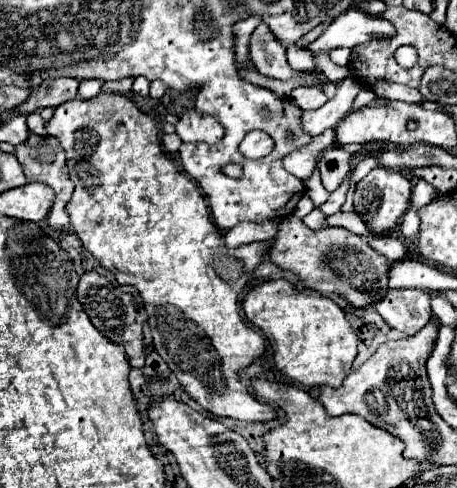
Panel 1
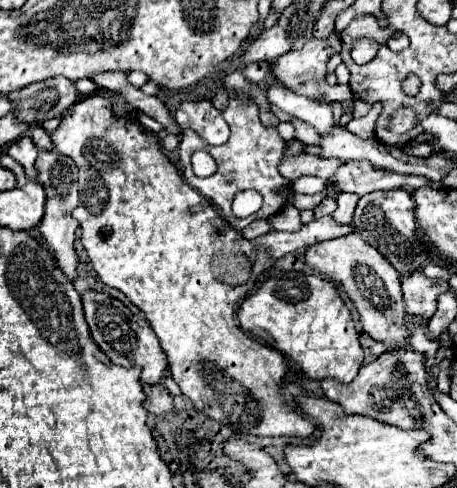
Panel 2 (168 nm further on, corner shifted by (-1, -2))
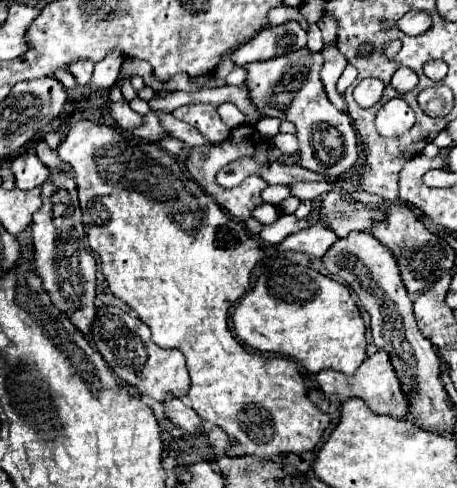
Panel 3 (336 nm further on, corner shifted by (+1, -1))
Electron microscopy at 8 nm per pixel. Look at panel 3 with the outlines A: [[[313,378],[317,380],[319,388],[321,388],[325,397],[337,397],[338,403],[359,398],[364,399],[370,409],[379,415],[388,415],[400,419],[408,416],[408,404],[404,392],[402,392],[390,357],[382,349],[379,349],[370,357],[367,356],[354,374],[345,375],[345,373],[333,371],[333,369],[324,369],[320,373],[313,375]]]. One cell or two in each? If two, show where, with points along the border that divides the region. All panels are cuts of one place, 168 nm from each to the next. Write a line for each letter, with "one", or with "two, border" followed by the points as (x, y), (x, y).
A: one

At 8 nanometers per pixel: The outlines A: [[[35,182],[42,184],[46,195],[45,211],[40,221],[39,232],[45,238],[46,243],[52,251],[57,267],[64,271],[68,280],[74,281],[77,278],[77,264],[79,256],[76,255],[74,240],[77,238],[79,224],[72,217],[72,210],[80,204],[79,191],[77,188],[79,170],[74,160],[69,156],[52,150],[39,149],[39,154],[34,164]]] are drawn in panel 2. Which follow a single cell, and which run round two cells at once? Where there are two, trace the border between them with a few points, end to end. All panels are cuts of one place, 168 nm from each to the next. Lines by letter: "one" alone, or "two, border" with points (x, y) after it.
A: one

